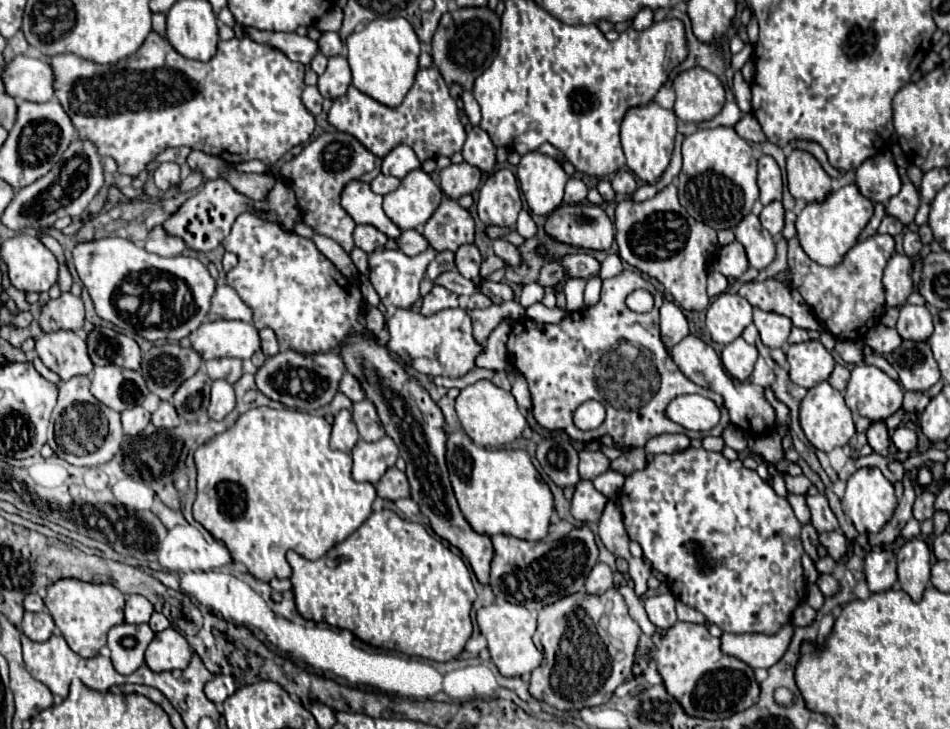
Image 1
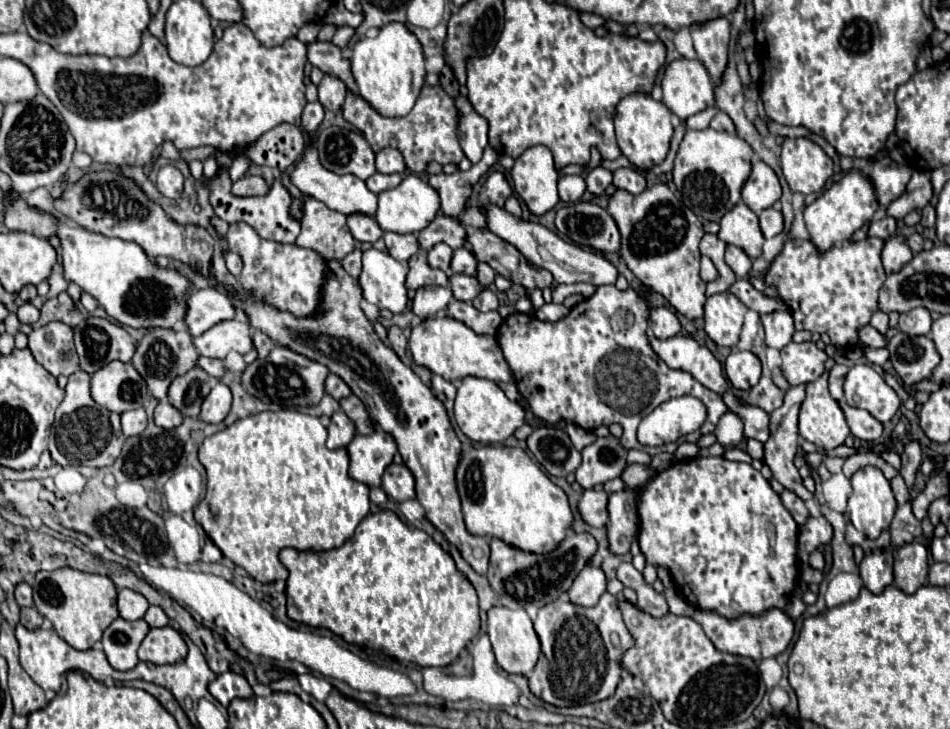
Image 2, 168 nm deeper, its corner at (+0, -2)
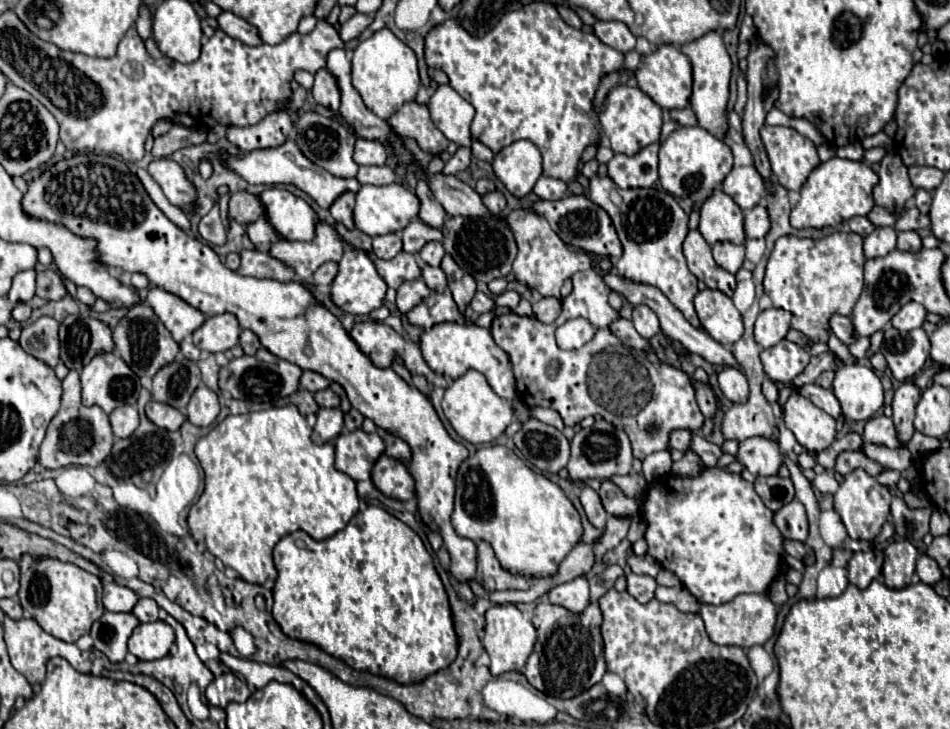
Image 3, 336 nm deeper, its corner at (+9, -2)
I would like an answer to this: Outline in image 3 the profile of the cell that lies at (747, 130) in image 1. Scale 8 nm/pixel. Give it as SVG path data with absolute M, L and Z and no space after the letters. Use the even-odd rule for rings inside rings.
M684 108L684 110L672 110L670 112L670 118L680 122L682 126L698 126L698 118L694 114L692 108Z

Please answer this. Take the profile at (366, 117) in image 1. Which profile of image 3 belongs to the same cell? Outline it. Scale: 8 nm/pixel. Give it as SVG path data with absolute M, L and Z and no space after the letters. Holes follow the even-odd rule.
M414 100L406 102L386 122L396 136L416 140L418 146L432 156L440 156L448 150L446 136L430 120L428 104L418 104Z

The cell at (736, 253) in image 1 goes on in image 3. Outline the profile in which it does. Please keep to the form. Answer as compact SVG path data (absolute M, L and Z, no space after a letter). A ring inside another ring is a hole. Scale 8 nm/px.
M720 242L720 244L712 246L712 256L714 256L714 262L718 266L736 274L742 268L742 262L744 262L744 246Z

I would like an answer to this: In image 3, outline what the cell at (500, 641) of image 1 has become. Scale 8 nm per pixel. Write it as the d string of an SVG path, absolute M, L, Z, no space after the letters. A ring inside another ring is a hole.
M492 606L486 610L486 626L484 626L484 638L482 646L490 656L490 672L492 676L500 676L504 672L522 672L524 664L534 648L536 642L536 630L532 622L514 606Z

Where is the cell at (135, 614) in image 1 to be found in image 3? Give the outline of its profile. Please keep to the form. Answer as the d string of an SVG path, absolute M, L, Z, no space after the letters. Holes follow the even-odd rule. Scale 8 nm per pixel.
M112 582L112 584L104 584L102 602L108 612L132 612L134 604L138 602L138 596L130 588Z

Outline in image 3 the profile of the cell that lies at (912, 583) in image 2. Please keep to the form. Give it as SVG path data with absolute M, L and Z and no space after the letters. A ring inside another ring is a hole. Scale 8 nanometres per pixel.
M900 540L900 542L892 542L888 544L888 548L884 550L884 584L888 588L906 588L912 580L912 574L916 570L916 560L918 560L918 550L908 542L908 540Z

